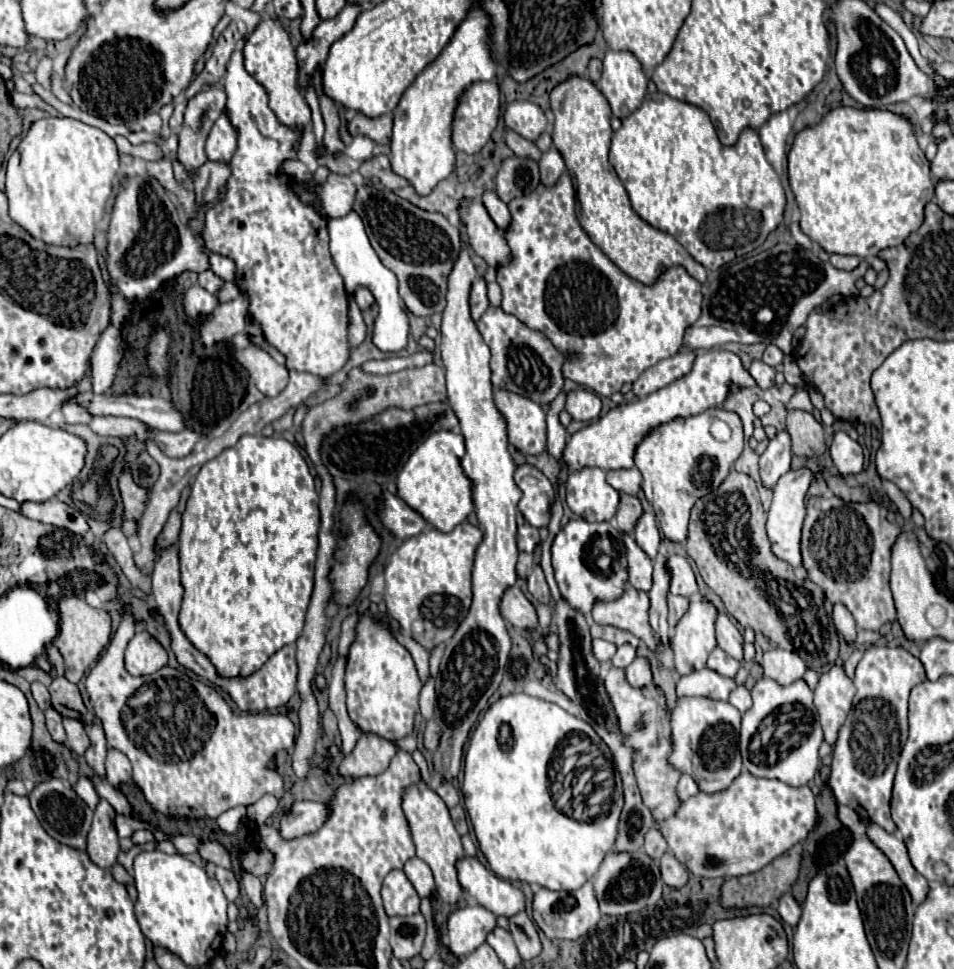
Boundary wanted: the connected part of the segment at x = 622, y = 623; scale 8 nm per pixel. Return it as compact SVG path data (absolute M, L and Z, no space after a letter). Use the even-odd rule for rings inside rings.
M631 585L625 589L623 597L609 601L609 603L601 603L601 601L595 603L593 619L599 625L611 625L617 629L631 631L637 639L641 639L655 653L663 653L669 649L669 645L663 645L649 625L647 593L631 589Z

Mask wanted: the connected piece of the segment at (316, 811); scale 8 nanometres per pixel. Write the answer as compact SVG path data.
M313 801L293 803L291 809L281 817L279 835L283 839L295 839L301 835L315 833L327 819L327 805Z

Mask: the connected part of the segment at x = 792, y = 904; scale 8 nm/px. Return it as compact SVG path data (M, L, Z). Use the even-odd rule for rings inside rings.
M783 893L779 897L779 907L777 907L781 919L785 923L789 923L791 927L795 927L799 923L799 917L801 917L801 905L795 901L795 897L791 893Z

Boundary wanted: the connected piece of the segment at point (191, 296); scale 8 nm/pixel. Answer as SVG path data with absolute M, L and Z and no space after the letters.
M193 285L191 289L187 289L185 297L183 297L183 309L189 317L205 317L209 315L215 307L217 307L217 299L213 293L205 291L199 285Z

